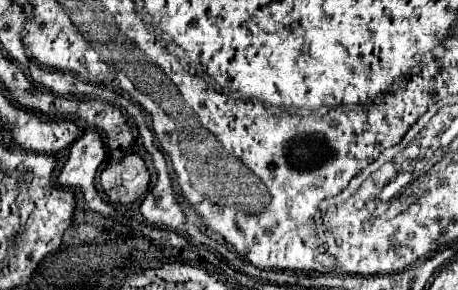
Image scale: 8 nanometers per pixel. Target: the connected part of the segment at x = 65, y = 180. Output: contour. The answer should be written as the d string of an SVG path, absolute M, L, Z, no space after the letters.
M83 133L69 149L69 157L57 175L57 185L63 189L77 189L85 199L85 207L103 215L115 217L115 209L101 199L95 189L95 173L105 159L105 145L99 133Z

